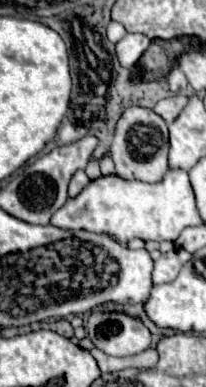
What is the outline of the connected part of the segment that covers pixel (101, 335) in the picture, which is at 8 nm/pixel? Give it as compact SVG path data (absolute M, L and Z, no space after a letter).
M93 311L87 335L97 349L115 357L137 355L151 345L151 333L143 321L123 311Z

